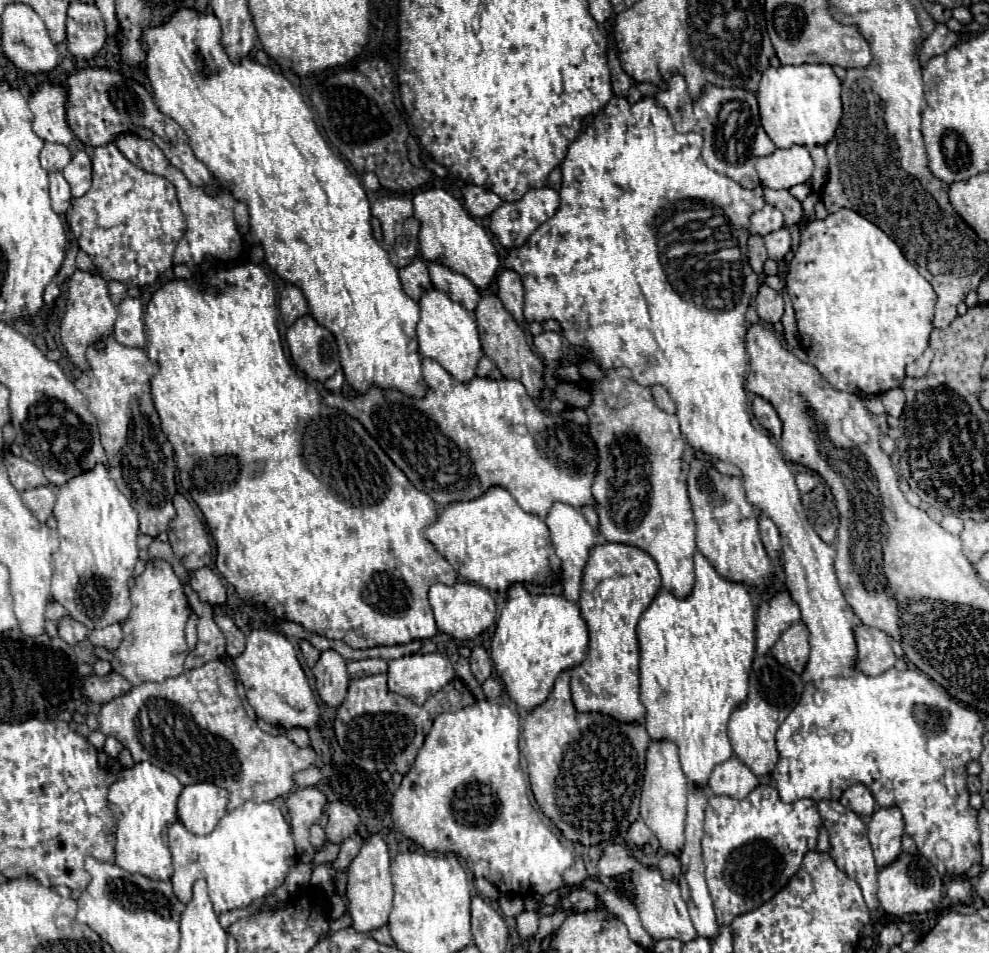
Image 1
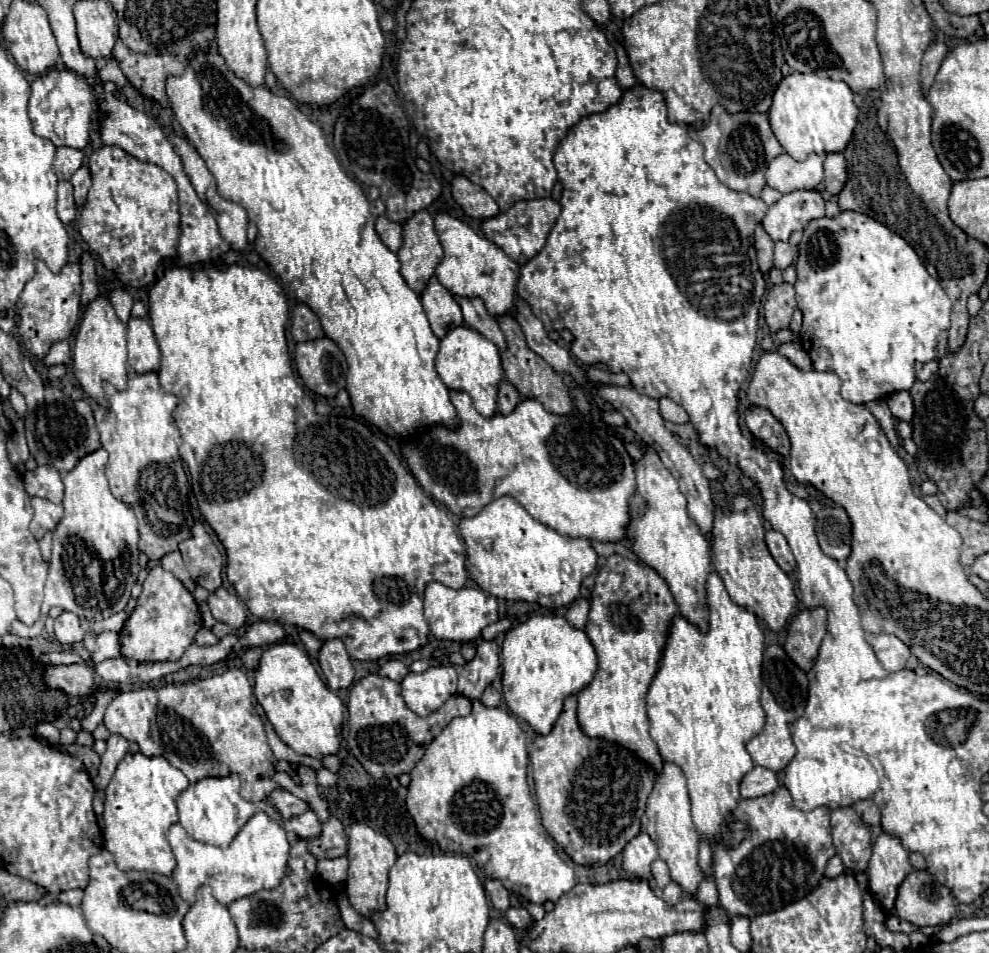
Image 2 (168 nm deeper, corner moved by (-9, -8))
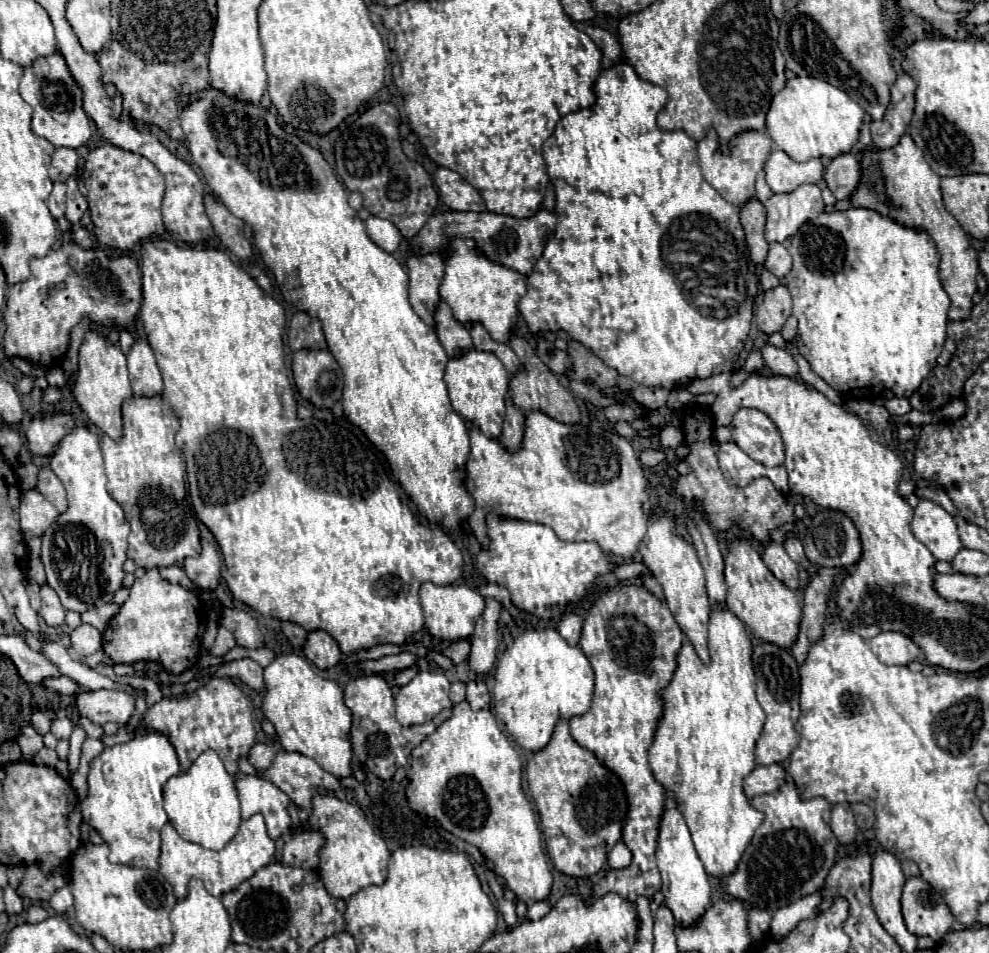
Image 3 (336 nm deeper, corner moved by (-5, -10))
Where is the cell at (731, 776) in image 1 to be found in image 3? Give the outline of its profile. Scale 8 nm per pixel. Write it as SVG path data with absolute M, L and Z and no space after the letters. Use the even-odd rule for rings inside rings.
M783 764L771 766L757 766L743 782L743 790L747 798L755 798L759 794L775 792L785 782L785 768Z

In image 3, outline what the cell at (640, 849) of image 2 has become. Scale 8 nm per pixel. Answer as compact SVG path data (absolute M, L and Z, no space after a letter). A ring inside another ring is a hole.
M619 840L619 842L613 846L613 850L609 852L607 864L609 864L611 868L625 868L625 866L629 866L629 864L631 864L631 850Z

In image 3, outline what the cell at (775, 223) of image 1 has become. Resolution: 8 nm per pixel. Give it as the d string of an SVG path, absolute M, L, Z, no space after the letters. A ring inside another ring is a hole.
M803 184L789 194L773 194L767 202L767 242L783 242L793 236L803 222L817 218L825 204L821 200L821 190L815 184Z

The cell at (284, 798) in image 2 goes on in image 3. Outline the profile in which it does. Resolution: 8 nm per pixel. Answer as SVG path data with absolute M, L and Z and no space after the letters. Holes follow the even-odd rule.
M239 774L235 776L235 786L241 802L241 818L247 820L253 814L263 814L267 824L267 834L277 840L283 832L291 828L291 818L287 814L289 798L275 784L259 778Z

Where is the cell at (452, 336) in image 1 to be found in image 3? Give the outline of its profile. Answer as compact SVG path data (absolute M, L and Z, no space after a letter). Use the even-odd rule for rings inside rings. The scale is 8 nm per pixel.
M469 350L467 354L449 360L445 368L445 382L453 410L463 416L465 422L475 424L487 438L501 438L505 418L505 396L509 390L509 372L491 352Z

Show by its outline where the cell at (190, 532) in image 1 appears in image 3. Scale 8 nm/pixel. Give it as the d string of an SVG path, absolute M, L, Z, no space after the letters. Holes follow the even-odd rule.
M203 540L201 542L203 550L197 558L185 558L185 572L189 576L189 580L197 586L197 588L211 588L215 590L217 582L219 582L219 570L221 570L221 558L217 554L217 550Z

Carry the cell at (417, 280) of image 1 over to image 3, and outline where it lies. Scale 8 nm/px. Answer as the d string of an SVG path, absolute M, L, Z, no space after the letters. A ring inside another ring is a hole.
M445 302L437 306L435 322L437 322L437 338L449 358L459 358L473 348L469 330L453 318L451 308Z

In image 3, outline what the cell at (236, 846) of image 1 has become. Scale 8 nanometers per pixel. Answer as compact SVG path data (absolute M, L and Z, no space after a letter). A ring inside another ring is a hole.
M255 814L249 820L243 820L235 838L219 852L213 852L213 850L207 850L199 844L183 840L171 824L165 824L161 830L159 872L167 878L167 882L171 882L177 898L187 896L187 882L191 878L199 878L205 884L209 894L223 896L225 892L235 890L241 882L251 878L259 868L271 864L273 854L275 854L275 842L267 836L265 822L263 822L261 814Z

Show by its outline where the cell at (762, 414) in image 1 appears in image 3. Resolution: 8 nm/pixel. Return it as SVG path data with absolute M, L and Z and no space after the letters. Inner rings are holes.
M741 408L729 426L735 444L749 454L753 460L765 466L781 466L783 456L783 440L777 426L771 422L767 414L761 410Z

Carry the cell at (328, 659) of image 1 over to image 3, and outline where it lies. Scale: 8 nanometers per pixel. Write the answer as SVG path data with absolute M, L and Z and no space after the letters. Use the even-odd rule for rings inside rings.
M313 630L307 634L303 654L319 670L333 668L341 660L341 650L339 650L337 642L325 630Z

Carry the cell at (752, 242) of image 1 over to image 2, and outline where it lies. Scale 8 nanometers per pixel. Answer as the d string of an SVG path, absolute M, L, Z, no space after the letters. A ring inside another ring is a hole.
M759 224L755 230L755 250L757 250L759 270L763 274L769 274L769 270L773 268L773 246L775 246L775 242L769 238L769 234Z

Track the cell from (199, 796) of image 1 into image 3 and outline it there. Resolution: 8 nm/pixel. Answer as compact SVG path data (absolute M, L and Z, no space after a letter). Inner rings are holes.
M205 750L189 770L171 776L163 786L163 808L181 838L209 850L221 850L239 830L241 812L235 782L213 750Z

